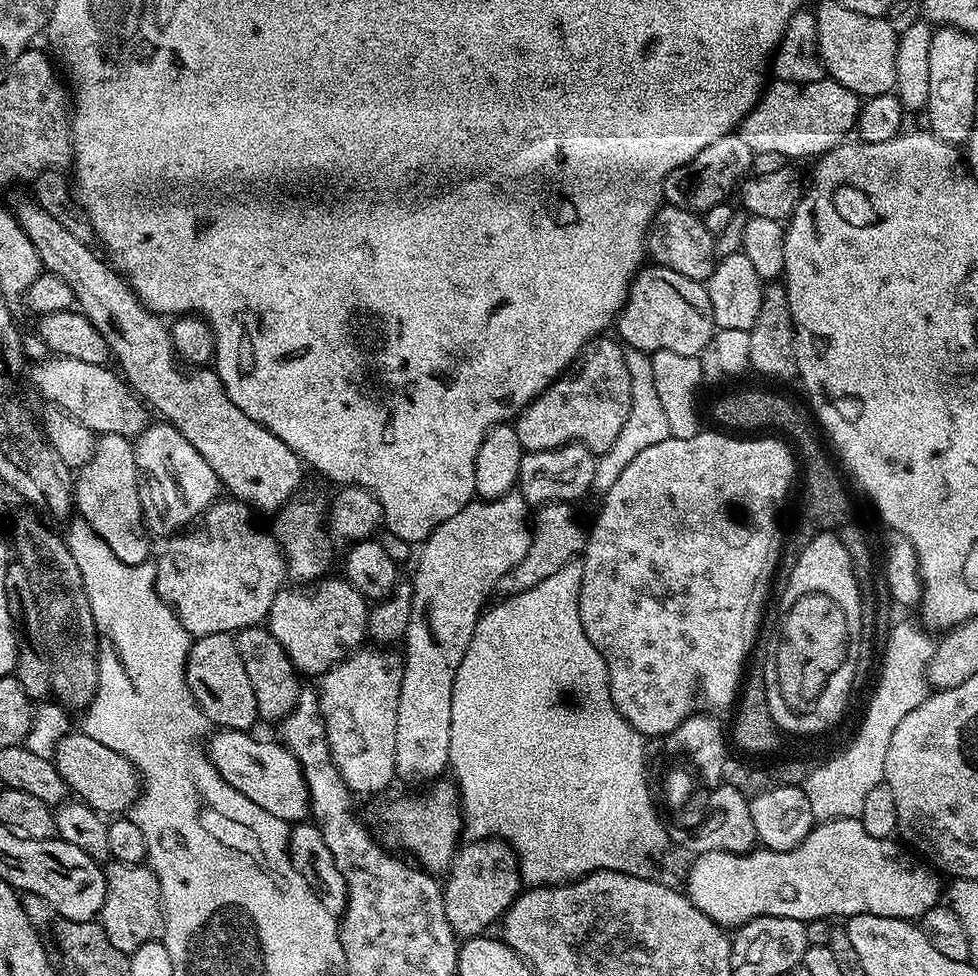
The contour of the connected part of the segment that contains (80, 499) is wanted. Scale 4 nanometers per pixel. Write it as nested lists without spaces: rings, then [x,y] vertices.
[[[105,432],[97,439],[90,462],[75,473],[74,508],[79,519],[85,520],[102,542],[114,550],[114,558],[127,564],[143,564],[149,559],[150,533],[144,523],[140,501],[140,471],[129,437]]]

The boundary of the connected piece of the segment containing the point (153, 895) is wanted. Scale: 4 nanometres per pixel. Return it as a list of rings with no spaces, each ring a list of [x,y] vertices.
[[[147,863],[107,865],[106,898],[100,911],[98,922],[106,930],[106,938],[118,950],[132,953],[138,946],[146,946],[146,942],[163,940],[164,938],[164,903],[160,883]]]

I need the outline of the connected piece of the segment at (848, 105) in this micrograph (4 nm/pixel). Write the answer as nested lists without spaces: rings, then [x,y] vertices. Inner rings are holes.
[[[825,78],[809,84],[789,84],[786,80],[769,83],[760,94],[760,100],[748,112],[745,120],[740,121],[738,135],[753,154],[782,154],[785,161],[804,160],[807,156],[819,158],[834,150],[853,135],[856,120],[860,117],[861,97],[846,90],[837,80]]]

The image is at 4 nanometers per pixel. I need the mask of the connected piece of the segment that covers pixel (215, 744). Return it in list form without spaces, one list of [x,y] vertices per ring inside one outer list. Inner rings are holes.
[[[220,730],[211,737],[210,755],[212,764],[222,774],[222,778],[250,802],[258,802],[274,818],[289,822],[304,822],[310,816],[310,797],[308,783],[304,777],[304,767],[298,758],[284,747],[283,743],[272,740],[255,740],[251,731],[233,732]],[[276,743],[276,744],[275,744]]]

